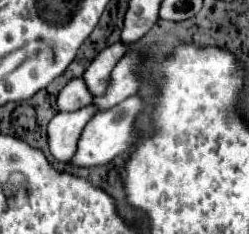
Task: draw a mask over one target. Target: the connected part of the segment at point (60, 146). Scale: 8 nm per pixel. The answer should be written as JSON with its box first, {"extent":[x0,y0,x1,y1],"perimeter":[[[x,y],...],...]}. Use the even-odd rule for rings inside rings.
{"extent":[48,106,94,162],"perimeter":[[[84,106],[74,112],[60,112],[48,124],[48,142],[54,158],[68,162],[78,146],[84,126],[94,118],[94,106]]]}

